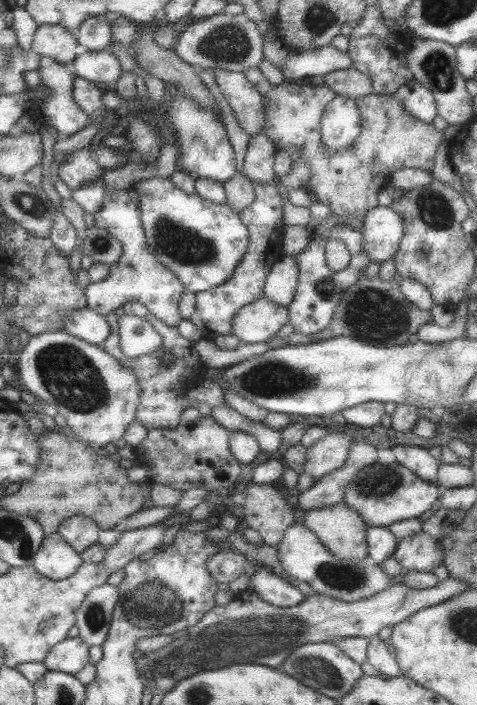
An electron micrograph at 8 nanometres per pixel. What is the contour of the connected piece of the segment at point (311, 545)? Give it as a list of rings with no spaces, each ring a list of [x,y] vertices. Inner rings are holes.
[[[301,523],[290,525],[275,549],[279,564],[289,579],[305,582],[313,592],[338,602],[358,602],[391,585],[392,577],[383,572],[379,564],[367,563],[366,558],[353,561],[333,557]]]

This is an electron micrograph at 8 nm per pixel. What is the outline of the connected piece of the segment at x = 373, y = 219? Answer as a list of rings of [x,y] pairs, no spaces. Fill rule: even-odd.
[[[374,206],[361,220],[363,251],[371,263],[383,263],[394,256],[403,236],[403,221],[393,209]]]

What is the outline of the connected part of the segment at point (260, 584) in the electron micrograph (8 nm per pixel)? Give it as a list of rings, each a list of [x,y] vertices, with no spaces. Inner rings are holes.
[[[263,567],[255,568],[247,585],[260,600],[273,607],[289,608],[305,598],[300,589]]]

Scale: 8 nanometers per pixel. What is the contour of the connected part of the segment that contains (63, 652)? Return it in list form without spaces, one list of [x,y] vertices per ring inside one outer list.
[[[65,637],[51,646],[43,664],[47,671],[73,674],[88,662],[88,646],[79,637]]]

